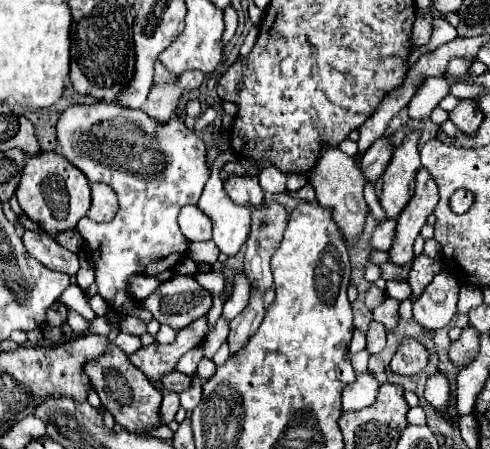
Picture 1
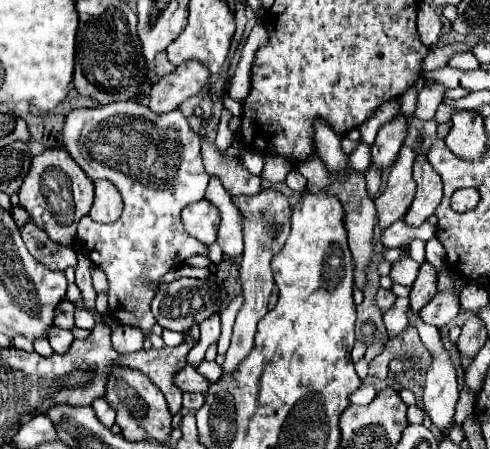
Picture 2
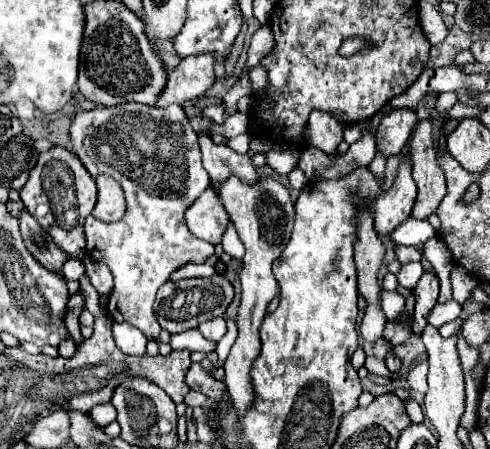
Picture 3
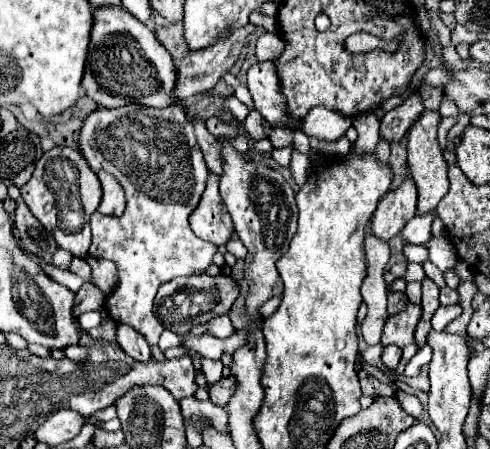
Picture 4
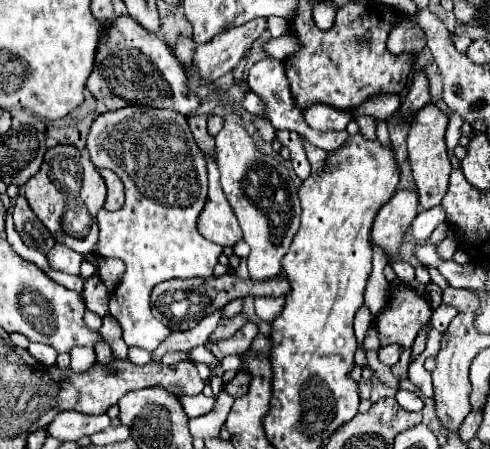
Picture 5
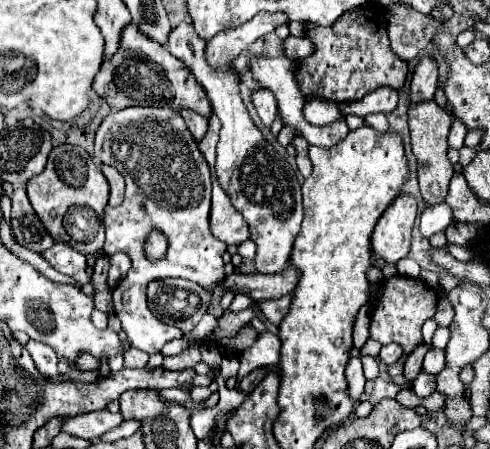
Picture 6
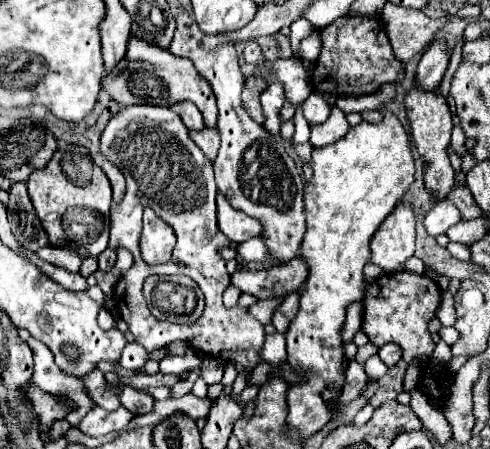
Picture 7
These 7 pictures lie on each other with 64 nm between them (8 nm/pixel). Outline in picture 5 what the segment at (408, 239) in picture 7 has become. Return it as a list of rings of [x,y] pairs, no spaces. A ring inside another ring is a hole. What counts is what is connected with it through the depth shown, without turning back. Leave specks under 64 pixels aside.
[[[414,190],[396,192],[376,214],[372,224],[372,242],[394,256],[402,244],[402,236],[418,214],[418,194]]]

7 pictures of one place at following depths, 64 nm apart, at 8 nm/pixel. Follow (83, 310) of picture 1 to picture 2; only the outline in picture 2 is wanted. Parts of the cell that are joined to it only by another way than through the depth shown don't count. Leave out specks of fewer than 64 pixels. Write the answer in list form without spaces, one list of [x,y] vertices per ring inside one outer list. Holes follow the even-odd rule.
[[[68,284],[66,300],[68,300],[68,302],[72,302],[76,308],[84,308],[84,310],[88,310],[88,308],[84,306],[84,302],[82,302],[82,294],[80,294],[80,290],[78,290],[78,286],[76,286],[76,284]]]

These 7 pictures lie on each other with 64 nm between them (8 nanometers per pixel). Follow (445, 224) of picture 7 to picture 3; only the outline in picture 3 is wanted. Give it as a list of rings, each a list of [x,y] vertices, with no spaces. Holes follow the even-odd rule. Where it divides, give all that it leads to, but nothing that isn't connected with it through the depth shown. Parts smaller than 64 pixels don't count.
[[[408,218],[408,220],[404,220],[404,224],[396,226],[392,230],[392,234],[388,234],[388,236],[396,246],[400,246],[400,244],[416,246],[416,244],[424,244],[426,240],[436,236],[436,230],[430,226],[428,220]]]

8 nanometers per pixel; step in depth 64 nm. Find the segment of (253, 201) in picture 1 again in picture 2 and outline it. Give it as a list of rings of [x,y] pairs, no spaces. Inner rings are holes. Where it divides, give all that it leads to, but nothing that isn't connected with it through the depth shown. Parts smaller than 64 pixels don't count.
[[[202,144],[204,168],[210,176],[218,176],[230,196],[256,196],[262,190],[260,176],[250,174],[240,160],[224,158],[222,152],[214,148],[214,144]]]

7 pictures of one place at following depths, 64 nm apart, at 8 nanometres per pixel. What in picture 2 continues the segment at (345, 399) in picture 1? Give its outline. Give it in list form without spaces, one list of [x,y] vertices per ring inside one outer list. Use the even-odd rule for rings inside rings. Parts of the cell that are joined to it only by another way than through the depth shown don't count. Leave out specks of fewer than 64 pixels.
[[[362,382],[360,388],[358,388],[358,392],[352,392],[352,396],[350,396],[348,400],[350,400],[350,404],[354,404],[354,406],[366,406],[366,404],[370,404],[374,398],[376,398],[374,386]]]

